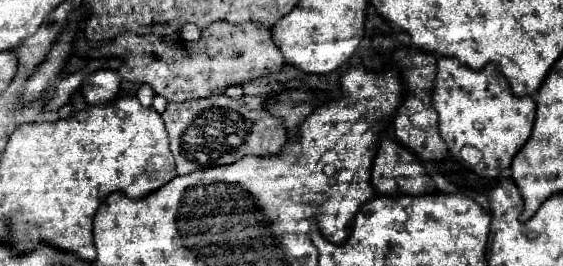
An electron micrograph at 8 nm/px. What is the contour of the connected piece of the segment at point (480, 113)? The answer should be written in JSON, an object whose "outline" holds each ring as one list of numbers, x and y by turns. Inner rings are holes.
{"outline":[[451,56,439,58,431,98,433,98,433,108,439,114,439,132,449,152,477,176,497,178,505,168,511,166,513,156,531,136,531,128,535,120,533,98,515,96,513,90,509,88,509,80,505,80,505,76,495,64,489,64,481,70,473,70,457,58],[463,146,468,146,469,149,475,146,473,149,476,149,478,156,473,166,459,157,459,150]]}

